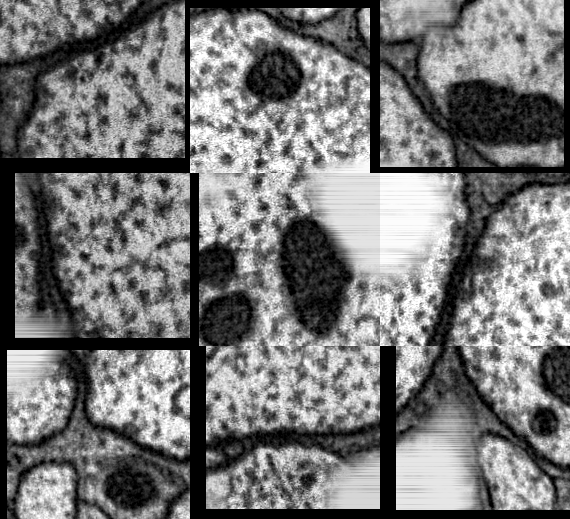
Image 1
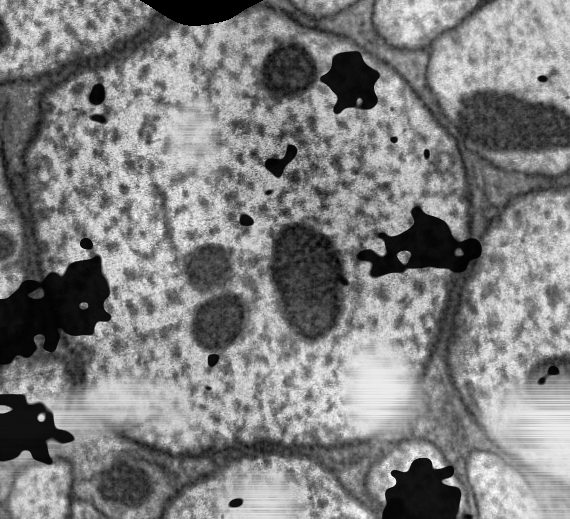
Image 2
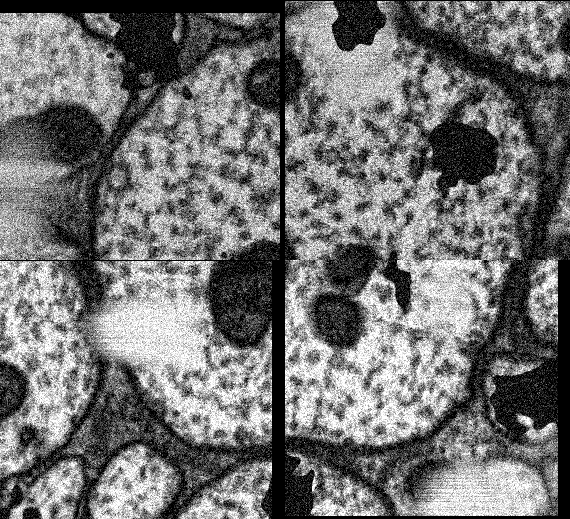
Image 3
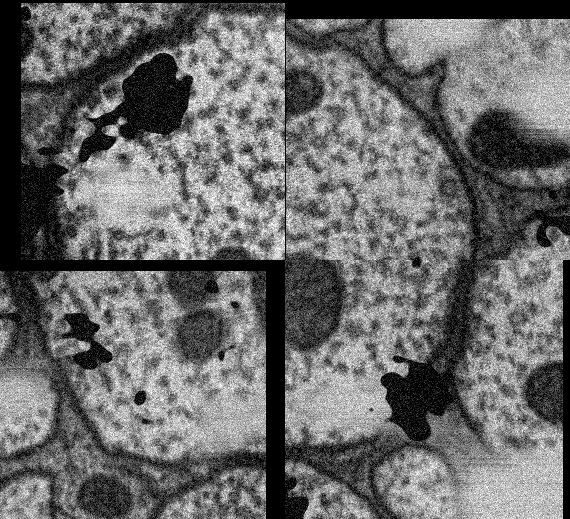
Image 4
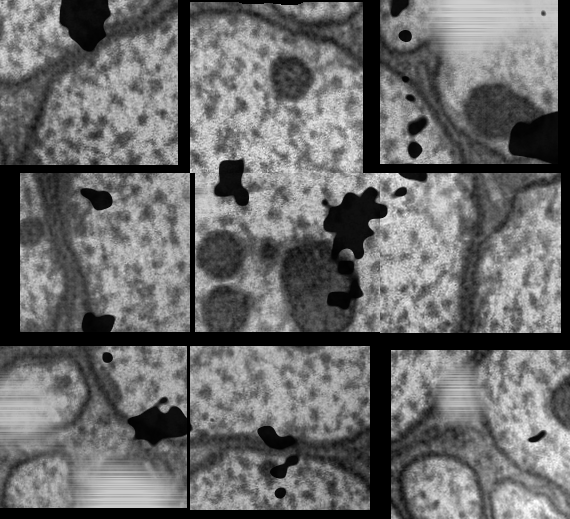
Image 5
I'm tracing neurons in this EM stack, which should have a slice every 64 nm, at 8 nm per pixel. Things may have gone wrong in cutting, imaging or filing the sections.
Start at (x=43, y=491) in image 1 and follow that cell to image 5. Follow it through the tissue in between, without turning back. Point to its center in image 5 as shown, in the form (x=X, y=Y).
(x=38, y=495)

